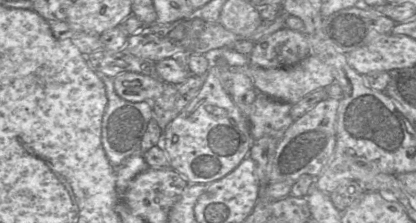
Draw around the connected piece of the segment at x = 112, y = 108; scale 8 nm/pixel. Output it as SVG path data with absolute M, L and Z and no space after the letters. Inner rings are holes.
M98 75L106 89L107 107L101 123L101 141L108 160L114 167L119 167L123 162L140 153L141 142L149 123L153 118L151 102L129 102L122 99L115 91L114 78Z

